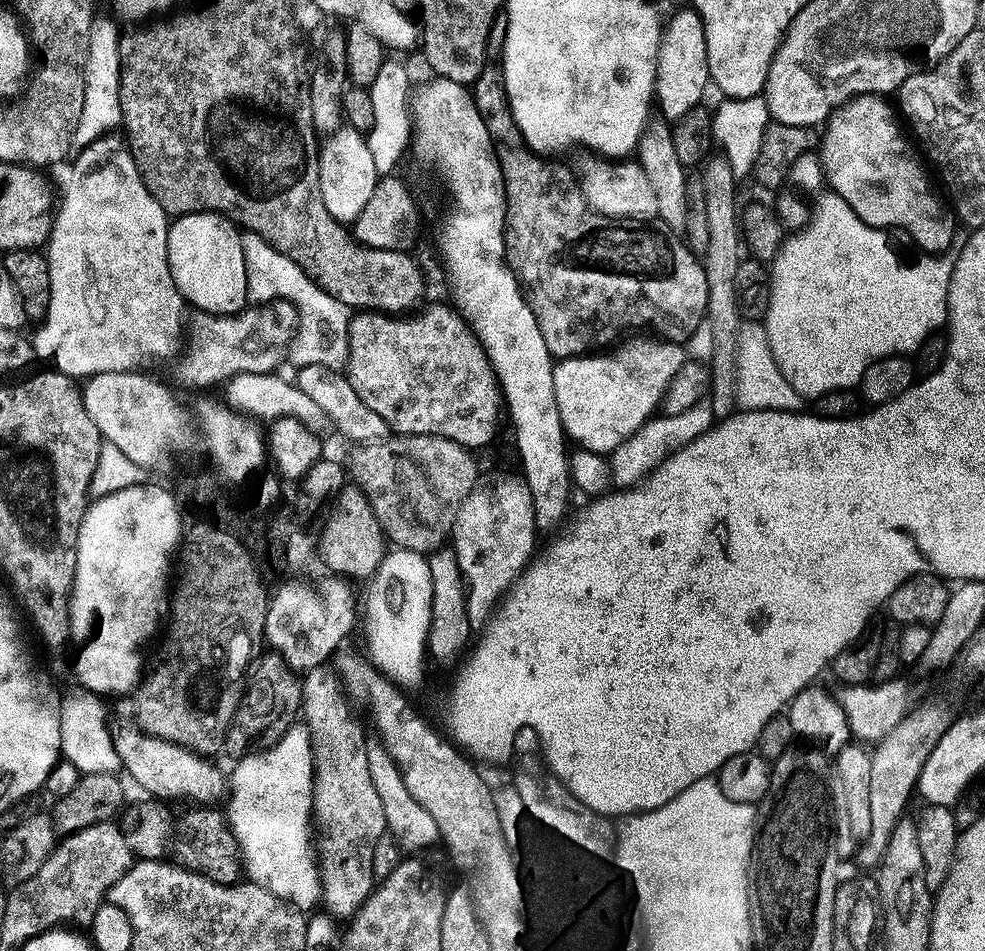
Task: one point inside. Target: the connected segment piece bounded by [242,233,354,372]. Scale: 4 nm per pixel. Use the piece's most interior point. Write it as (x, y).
(322, 339)

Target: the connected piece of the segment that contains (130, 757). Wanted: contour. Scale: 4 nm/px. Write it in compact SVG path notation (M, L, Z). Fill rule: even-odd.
M135 726L116 728L114 732L116 753L123 771L132 775L132 780L149 797L160 802L170 800L189 800L192 806L216 806L226 796L226 776L212 765L211 759L196 756L177 744L147 736ZM225 788L225 792L224 792ZM196 803L196 804L194 804Z

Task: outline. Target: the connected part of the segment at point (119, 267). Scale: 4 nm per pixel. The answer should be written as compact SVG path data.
M107 136L97 140L79 153L80 158L72 168L72 176L66 182L64 196L62 192L61 204L53 221L52 236L46 245L46 259L50 266L51 302L43 323L37 327L39 330L34 338L32 337L32 345L38 360L46 364L50 362L49 365L55 371L75 380L89 380L108 373L143 371L156 362L172 359L179 350L181 353L184 344L181 336L183 332L185 335L188 322L188 303L177 288L169 262L171 219L159 205L158 200L147 190L131 152L124 149L121 141L119 143L114 138Z

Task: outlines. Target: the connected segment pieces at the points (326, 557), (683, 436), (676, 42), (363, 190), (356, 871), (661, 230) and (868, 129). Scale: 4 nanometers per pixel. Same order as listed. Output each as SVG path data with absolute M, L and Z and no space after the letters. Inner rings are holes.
M353 484L347 485L339 495L319 536L318 552L325 569L352 580L358 578L364 582L369 581L380 569L388 553L388 539L378 522L372 503Z
M705 402L686 410L677 416L661 415L653 418L640 428L628 441L618 445L610 456L610 480L617 489L633 488L644 483L657 468L662 467L676 452L681 452L687 444L693 444L702 434L706 434L717 423L711 403Z
M695 10L680 12L667 21L660 43L660 69L656 75L658 110L668 122L679 122L695 108L705 103L704 95L710 92L712 75L708 69L708 29L706 21Z
M344 126L338 133L323 141L318 155L320 185L322 186L322 198L326 202L326 210L341 224L351 225L366 210L366 204L373 197L378 183L374 155L368 149L368 141L350 126Z
M331 667L316 668L303 677L304 707L302 720L312 736L315 749L315 788L313 790L314 820L318 832L324 835L324 842L319 843L322 854L323 899L322 904L333 917L355 917L378 887L376 876L376 843L386 836L388 831L385 807L381 795L377 793L373 779L370 778L370 763L367 757L368 736L362 725L352 713L353 705L341 681L341 677Z
M489 64L485 67L482 75L480 75L479 79L473 85L472 95L479 114L486 121L487 129L496 149L496 157L500 162L500 173L503 176L502 191L507 200L507 231L505 234L507 261L520 282L520 287L524 291L524 296L529 306L533 308L533 312L537 316L538 326L542 330L542 338L546 340L546 346L549 347L549 354L557 361L575 360L577 356L599 353L601 350L607 349L610 346L607 346L607 344L612 343L616 339L616 341L619 341L629 334L651 334L653 337L667 340L669 344L687 345L692 335L706 323L708 314L708 283L706 282L703 263L698 259L698 256L696 260L694 253L686 248L682 249L684 244L680 240L683 239L677 233L670 232L663 226L652 226L652 236L648 236L648 244L644 244L644 248L648 248L648 264L642 264L638 268L638 262L636 260L626 260L624 262L624 232L629 225L624 222L614 221L609 216L603 216L594 211L586 202L579 183L574 182L573 173L571 176L564 168L551 168L548 165L551 163L548 163L545 157L539 156L538 153L532 151L531 146L525 142L524 135L522 135L519 126L517 126L516 119L513 116L511 103L508 99L508 92L505 88L503 69L499 65L495 66L495 64Z
M860 96L849 104L843 104L827 125L828 137L824 136L818 148L820 163L824 166L824 178L827 187L838 193L871 228L893 230L897 228L905 232L921 249L921 253L929 256L942 256L953 251L952 243L956 240L957 221L953 213L940 205L936 192L932 189L933 177L926 167L925 161L918 155L913 141L904 137L905 125L898 115L897 109L888 105L883 96Z

